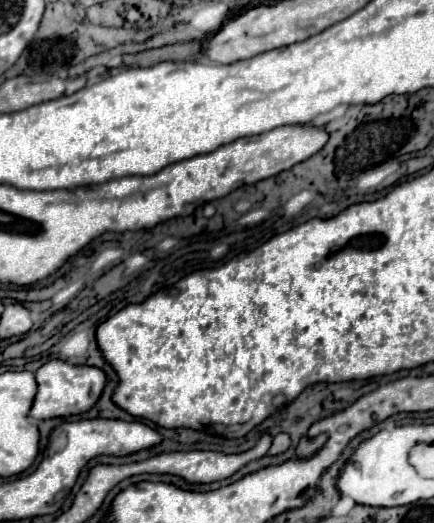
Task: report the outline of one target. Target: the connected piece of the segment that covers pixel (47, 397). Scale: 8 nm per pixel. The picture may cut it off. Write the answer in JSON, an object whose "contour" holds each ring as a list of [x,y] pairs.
{"contour":[[[50,360],[36,372],[36,382],[38,394],[30,416],[36,420],[50,420],[88,412],[102,396],[102,390],[106,386],[106,372],[94,366],[72,366],[62,360]]]}

